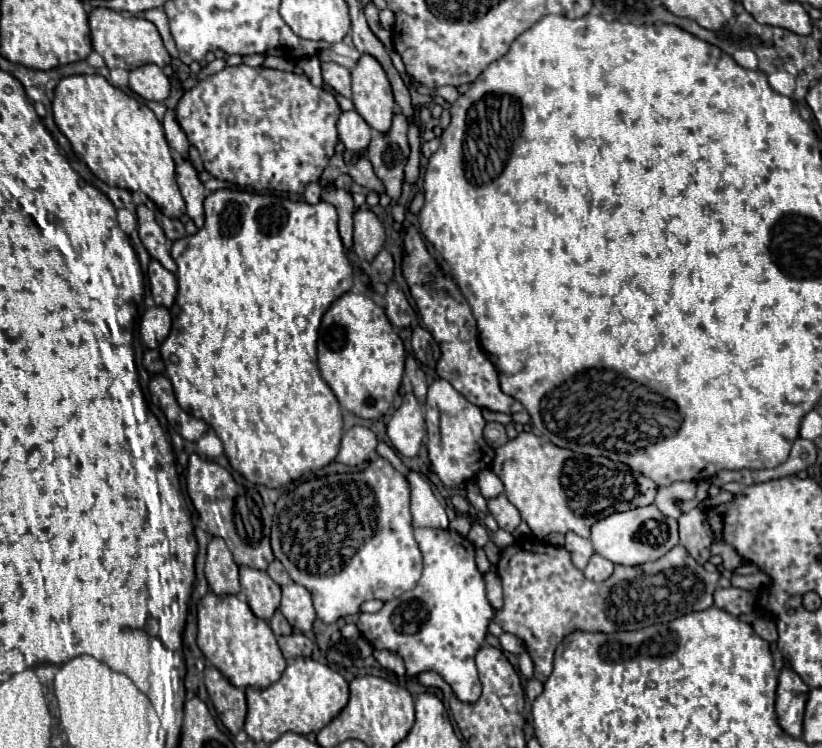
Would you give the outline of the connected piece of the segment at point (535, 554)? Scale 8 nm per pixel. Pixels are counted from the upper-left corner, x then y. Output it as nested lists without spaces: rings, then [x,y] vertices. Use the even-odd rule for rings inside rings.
[[[527,541],[527,543],[515,543],[509,549],[501,553],[501,561],[497,565],[497,573],[503,581],[503,607],[495,611],[493,621],[503,627],[503,631],[517,635],[535,665],[535,679],[541,683],[547,681],[547,677],[553,671],[553,653],[555,647],[571,633],[575,631],[589,631],[589,633],[617,633],[617,631],[633,631],[633,629],[643,629],[655,623],[669,623],[681,615],[693,613],[693,611],[703,611],[713,605],[713,591],[719,581],[719,571],[707,571],[703,565],[699,565],[689,553],[677,545],[673,547],[663,559],[655,563],[647,563],[643,567],[625,567],[617,565],[613,575],[607,581],[595,583],[589,581],[577,567],[573,567],[569,553],[563,547],[553,547],[541,541]],[[643,575],[665,575],[665,585],[649,585],[647,589],[641,587],[639,577]],[[631,585],[637,589],[637,603],[631,599]]]

